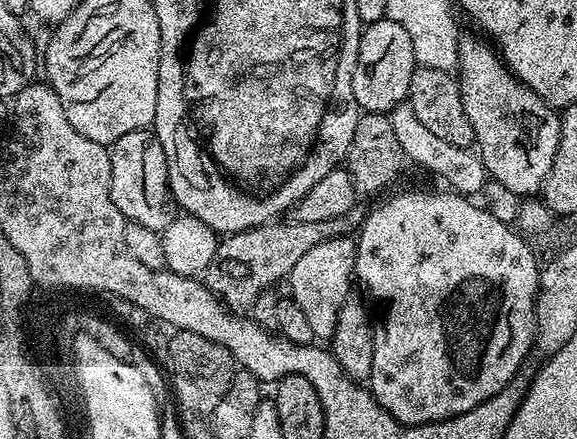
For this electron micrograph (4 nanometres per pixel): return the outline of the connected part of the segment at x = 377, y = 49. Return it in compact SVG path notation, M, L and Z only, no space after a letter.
M390 19L365 25L360 38L360 50L356 54L356 70L352 70L352 94L356 94L359 109L363 113L380 112L389 114L397 104L409 97L410 83L415 67L412 41L404 27L397 25Z

